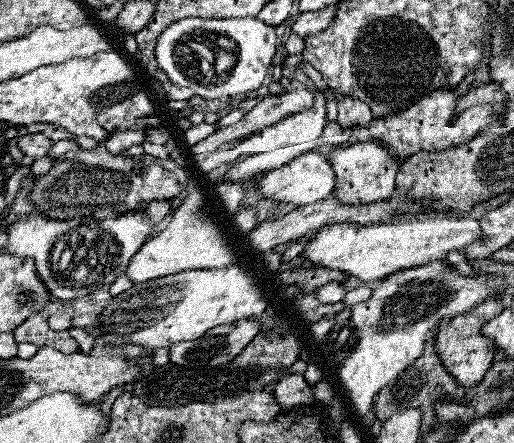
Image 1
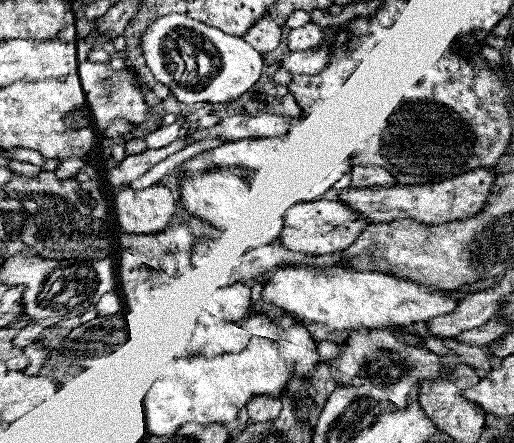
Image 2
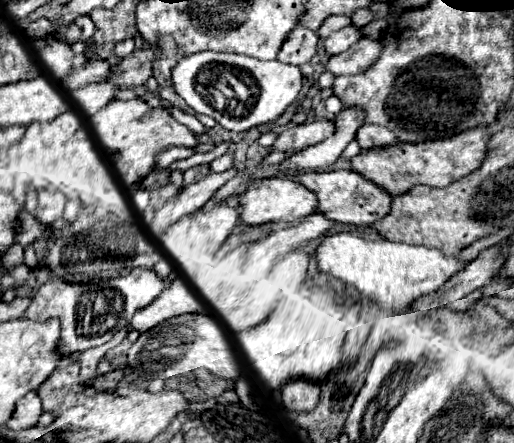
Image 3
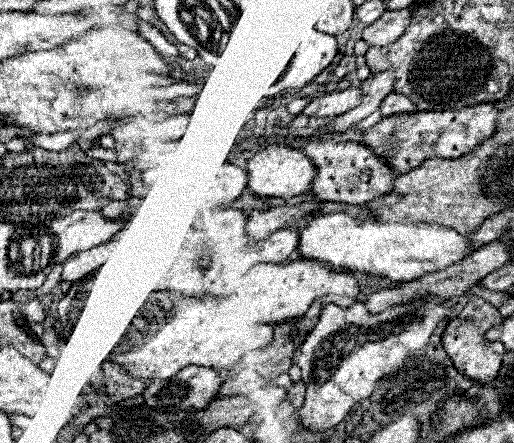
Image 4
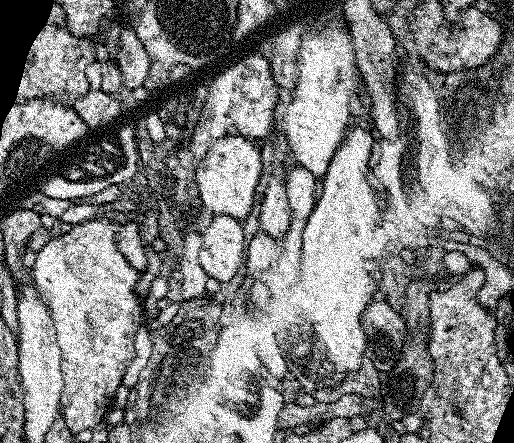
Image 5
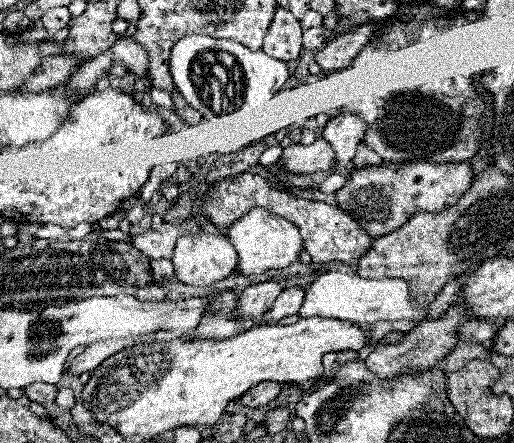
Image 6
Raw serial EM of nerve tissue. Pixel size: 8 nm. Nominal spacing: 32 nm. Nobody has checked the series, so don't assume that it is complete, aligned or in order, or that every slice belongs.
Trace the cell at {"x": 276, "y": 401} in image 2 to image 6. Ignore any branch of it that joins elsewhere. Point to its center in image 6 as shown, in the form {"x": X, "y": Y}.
{"x": 261, "y": 395}

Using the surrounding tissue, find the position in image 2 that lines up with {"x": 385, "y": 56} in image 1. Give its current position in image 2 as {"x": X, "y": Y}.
{"x": 417, "y": 136}

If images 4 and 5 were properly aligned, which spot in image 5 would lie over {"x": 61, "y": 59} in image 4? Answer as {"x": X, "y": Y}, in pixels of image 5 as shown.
{"x": 64, "y": 312}

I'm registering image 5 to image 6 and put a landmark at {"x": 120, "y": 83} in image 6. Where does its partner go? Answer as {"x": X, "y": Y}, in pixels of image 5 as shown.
{"x": 36, "y": 246}

